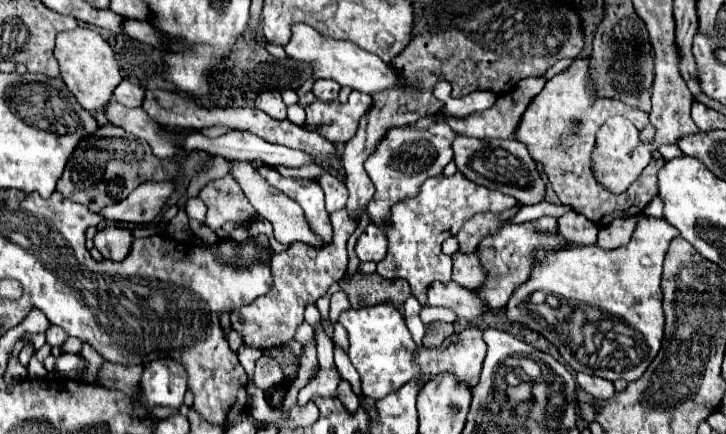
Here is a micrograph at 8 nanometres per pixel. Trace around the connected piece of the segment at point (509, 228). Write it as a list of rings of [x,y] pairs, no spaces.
[[[541,217],[533,223],[523,223],[523,225],[505,225],[503,229],[499,229],[495,235],[485,237],[481,241],[481,245],[477,247],[477,253],[481,257],[483,267],[487,269],[487,281],[485,287],[479,289],[477,293],[481,295],[481,299],[489,305],[489,309],[495,313],[497,309],[505,307],[509,297],[513,295],[513,291],[525,283],[531,275],[533,269],[533,259],[537,259],[537,251],[559,251],[561,247],[567,247],[569,241],[565,239],[557,239],[557,235],[553,237],[553,231],[557,231],[557,219],[553,217]]]

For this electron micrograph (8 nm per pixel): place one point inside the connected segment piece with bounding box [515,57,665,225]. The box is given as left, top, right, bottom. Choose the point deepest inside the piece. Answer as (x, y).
(549, 128)

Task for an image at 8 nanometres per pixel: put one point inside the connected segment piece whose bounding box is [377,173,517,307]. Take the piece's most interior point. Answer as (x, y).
(416, 230)

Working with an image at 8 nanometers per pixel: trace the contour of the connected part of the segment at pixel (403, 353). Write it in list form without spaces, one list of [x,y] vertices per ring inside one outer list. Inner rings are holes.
[[[381,303],[369,308],[343,311],[337,319],[347,329],[349,337],[349,359],[361,377],[361,389],[365,397],[383,399],[389,393],[399,391],[409,381],[427,383],[439,373],[455,375],[457,383],[473,389],[477,385],[481,363],[485,359],[485,341],[481,329],[471,325],[459,333],[447,337],[441,347],[417,347],[411,339],[411,333],[403,321],[403,315],[389,303]],[[372,309],[372,311],[371,311]],[[389,311],[389,313],[387,313]]]

